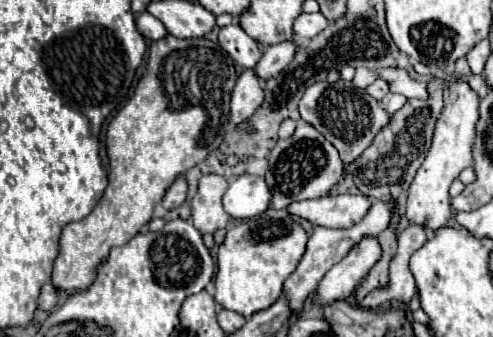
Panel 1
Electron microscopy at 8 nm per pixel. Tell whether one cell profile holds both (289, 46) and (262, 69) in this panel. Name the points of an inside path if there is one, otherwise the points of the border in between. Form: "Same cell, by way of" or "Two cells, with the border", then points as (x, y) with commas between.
Same cell, by way of (269, 56)

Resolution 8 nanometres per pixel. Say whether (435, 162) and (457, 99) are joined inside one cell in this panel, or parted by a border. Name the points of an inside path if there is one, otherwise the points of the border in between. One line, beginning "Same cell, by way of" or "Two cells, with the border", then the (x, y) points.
Same cell, by way of (452, 133)

